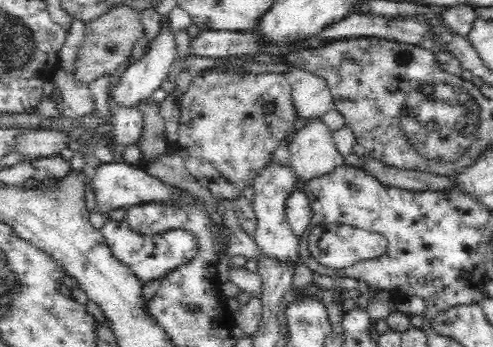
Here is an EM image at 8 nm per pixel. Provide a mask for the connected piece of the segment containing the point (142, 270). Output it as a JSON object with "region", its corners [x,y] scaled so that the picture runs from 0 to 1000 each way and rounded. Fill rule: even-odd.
{"region":[[[215,628],[213,646],[203,663],[227,735],[270,787],[288,824],[300,821],[308,810],[327,813],[337,793],[369,764],[385,758],[402,735],[398,680],[373,657],[345,660],[345,666],[323,674],[286,674],[264,657],[254,631],[231,637]]]}

